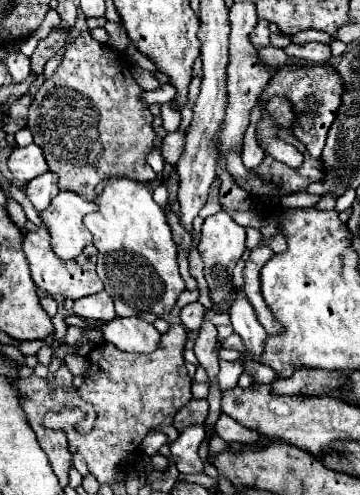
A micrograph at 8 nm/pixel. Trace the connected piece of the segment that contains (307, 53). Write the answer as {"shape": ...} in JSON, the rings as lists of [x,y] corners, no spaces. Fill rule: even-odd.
{"shape":[[[310,42],[310,44],[304,44],[304,46],[290,44],[290,46],[284,48],[284,52],[292,58],[300,58],[300,60],[306,60],[306,62],[312,62],[312,64],[326,64],[332,56],[330,44],[320,44],[320,42]]]}

